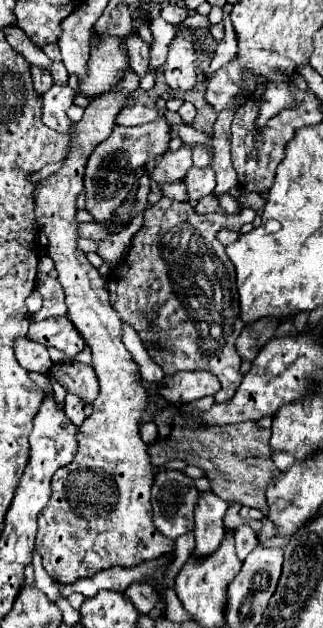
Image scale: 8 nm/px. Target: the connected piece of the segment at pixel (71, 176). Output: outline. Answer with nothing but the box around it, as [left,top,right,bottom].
[36,93,176,585]

